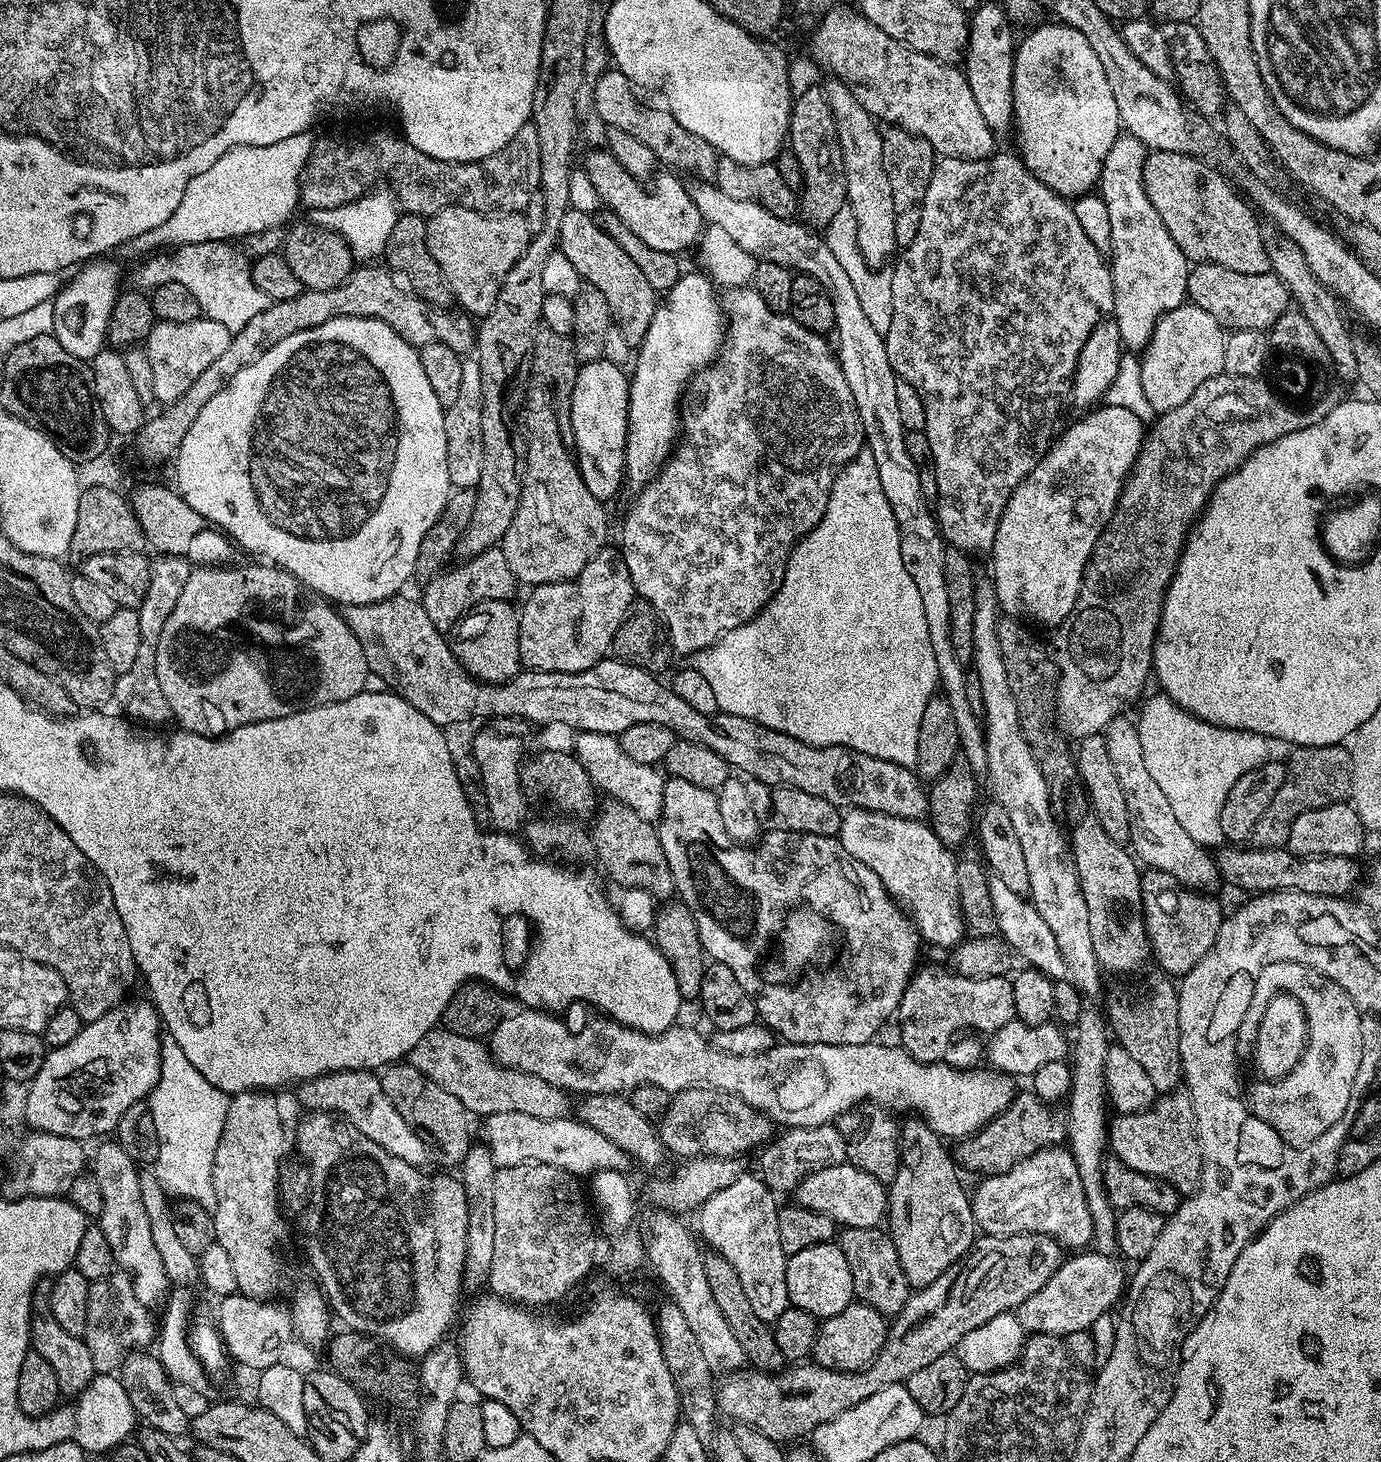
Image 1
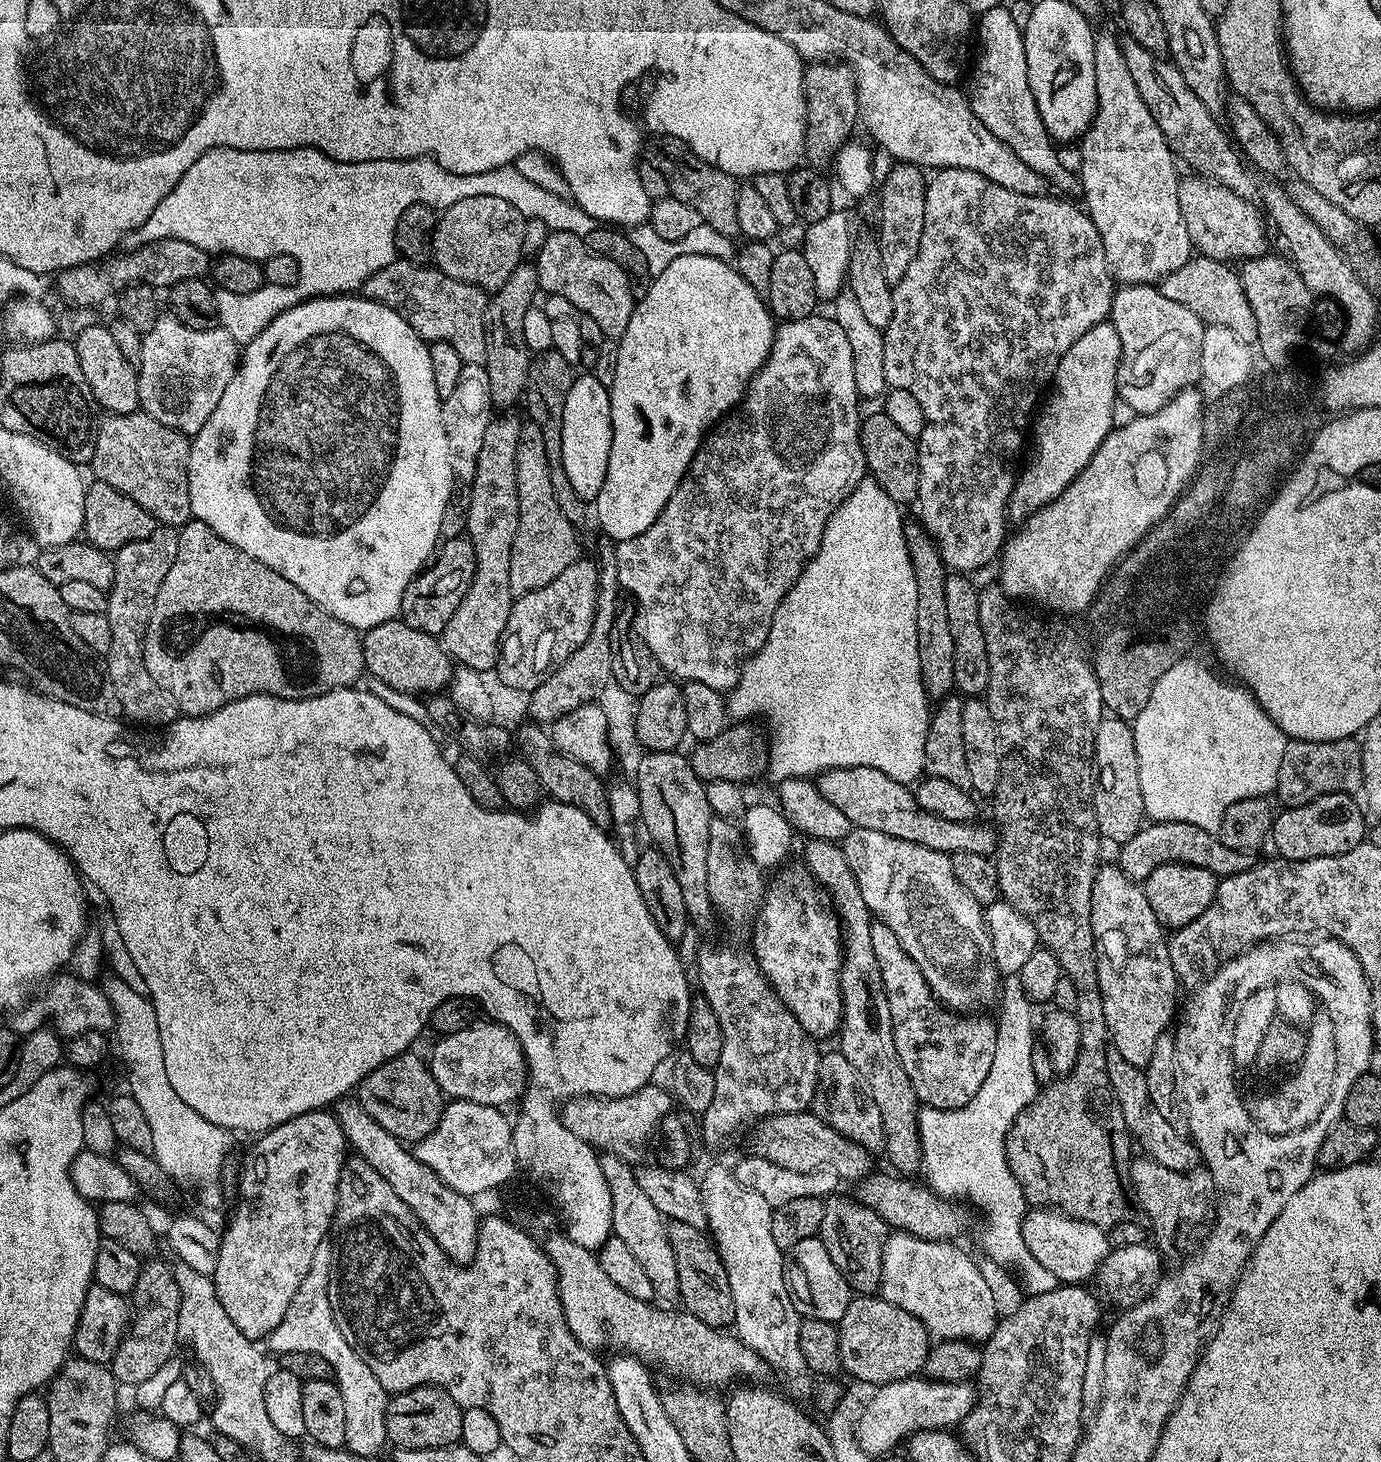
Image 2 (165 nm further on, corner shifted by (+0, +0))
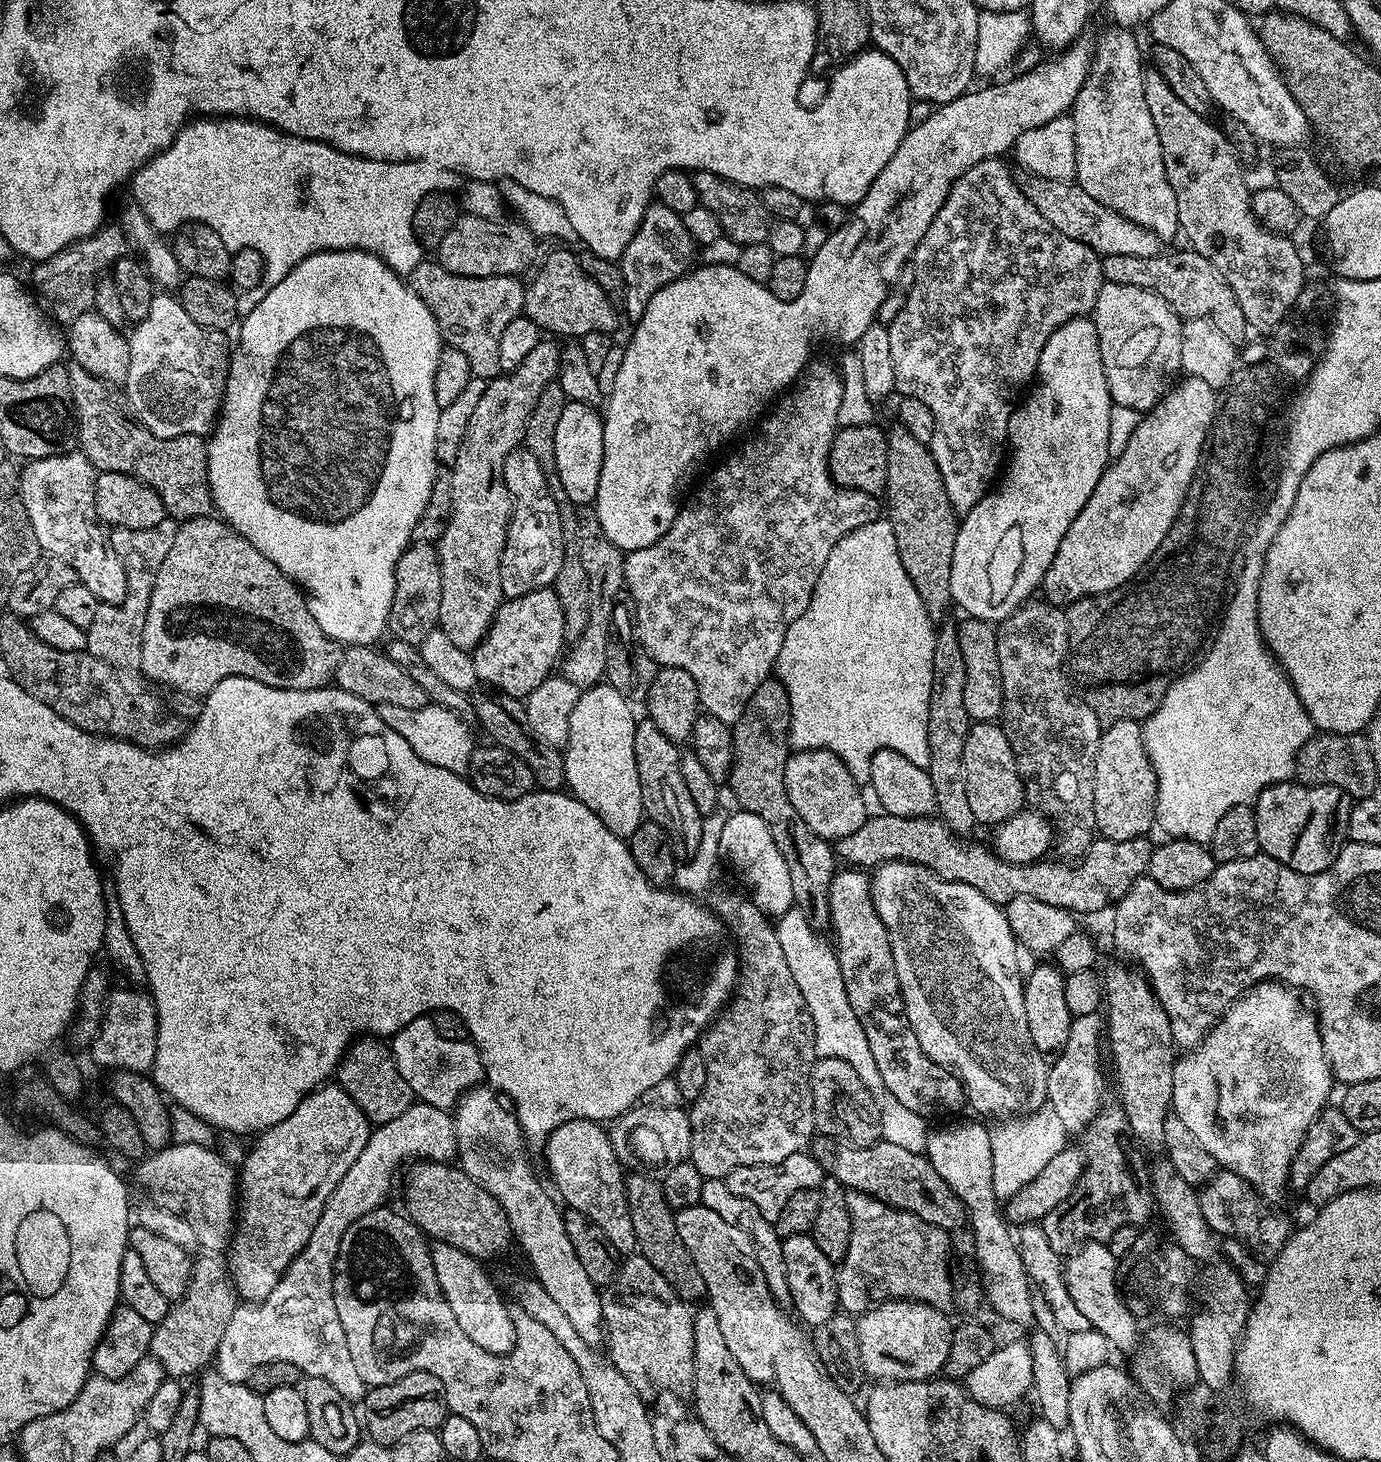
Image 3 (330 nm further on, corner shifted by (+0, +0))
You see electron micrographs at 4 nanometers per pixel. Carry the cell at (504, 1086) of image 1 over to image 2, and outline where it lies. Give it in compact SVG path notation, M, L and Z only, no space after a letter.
M649 1082L634 1094L625 1096L576 1096L565 1102L560 1109L560 1120L582 1142L604 1154L625 1154L631 1148L653 1139L660 1127L660 1120L673 1111L674 1100L667 1087L659 1088L656 1082Z

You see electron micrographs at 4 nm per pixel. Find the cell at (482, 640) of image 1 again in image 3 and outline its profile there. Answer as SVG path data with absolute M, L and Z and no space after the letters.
M541 338L538 346L534 346L534 350L526 354L522 366L488 381L478 406L474 406L474 415L470 417L470 426L458 446L458 454L450 465L452 513L450 522L438 542L442 570L442 602L438 628L454 642L455 646L462 649L475 650L484 641L484 635L490 630L494 614L506 599L500 577L500 555L506 546L508 527L512 521L512 495L509 494L504 481L504 459L515 448L521 447L526 422L530 422L530 414L534 406L538 406L538 398L542 398L542 390L546 390L546 386L553 383L560 375L562 348L555 342L557 343L552 338Z

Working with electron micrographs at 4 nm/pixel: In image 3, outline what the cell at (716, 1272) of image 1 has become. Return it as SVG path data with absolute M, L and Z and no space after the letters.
M629 1175L626 1180L626 1198L628 1205L632 1207L630 1218L634 1222L639 1255L644 1256L646 1262L650 1262L650 1266L654 1266L654 1270L658 1270L658 1274L666 1278L666 1282L670 1282L681 1300L703 1301L706 1293L702 1274L698 1274L698 1266L694 1266L694 1258L690 1258L690 1250L686 1250L686 1245L678 1234L676 1214L666 1202L663 1183L659 1179L651 1180L648 1176Z

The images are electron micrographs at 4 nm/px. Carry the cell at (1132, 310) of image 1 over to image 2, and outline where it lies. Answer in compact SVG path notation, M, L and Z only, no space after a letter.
M1108 32L1096 36L1094 74L1096 116L1078 144L1078 188L1081 193L1084 191L1082 204L1102 238L1108 270L1113 277L1121 285L1155 285L1166 274L1178 270L1178 266L1186 266L1186 262L1194 255L1190 234L1186 230L1186 222L1178 206L1177 161L1158 122L1154 122L1154 114L1150 114L1146 102L1142 102L1142 94L1138 94L1138 86L1134 86L1134 78L1130 78L1130 69L1126 67L1121 41L1116 41Z

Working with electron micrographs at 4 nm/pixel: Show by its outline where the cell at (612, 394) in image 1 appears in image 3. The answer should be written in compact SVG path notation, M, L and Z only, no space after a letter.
M570 402L558 417L558 431L554 433L554 458L562 490L577 506L591 505L598 494L598 478L602 478L604 457L604 421L601 413L591 404Z

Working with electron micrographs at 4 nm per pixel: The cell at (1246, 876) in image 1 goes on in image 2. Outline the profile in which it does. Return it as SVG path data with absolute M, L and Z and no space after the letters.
M1158 820L1145 823L1144 827L1134 834L1126 843L1119 845L1118 863L1120 869L1130 879L1142 882L1158 866L1167 864L1185 864L1186 866L1202 866L1202 870L1210 870L1210 874L1218 877L1233 876L1242 874L1242 870L1250 870L1254 863L1254 856L1251 852L1242 850L1230 850L1220 841L1219 835L1215 832L1207 832L1198 826L1190 826L1190 822L1174 822L1173 820Z

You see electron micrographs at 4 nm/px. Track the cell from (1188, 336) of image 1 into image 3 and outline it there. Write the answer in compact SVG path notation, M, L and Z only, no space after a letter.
M1105 282L1094 309L1102 366L1113 404L1147 414L1173 387L1172 375L1181 371L1182 320L1158 294L1138 286Z

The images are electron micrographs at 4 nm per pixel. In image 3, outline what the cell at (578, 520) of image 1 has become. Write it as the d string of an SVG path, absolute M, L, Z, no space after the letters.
M523 446L515 448L504 459L504 481L512 495L512 521L508 527L506 546L500 555L500 577L502 590L506 594L530 594L539 588L555 585L566 545L566 533L558 506L550 494L548 473L538 466L538 458Z

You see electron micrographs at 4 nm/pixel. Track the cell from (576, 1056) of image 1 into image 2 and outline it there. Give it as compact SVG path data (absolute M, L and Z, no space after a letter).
M477 1022L457 1032L441 1035L426 1063L445 1097L469 1100L500 1108L519 1101L526 1083L524 1051L518 1038L504 1024Z

